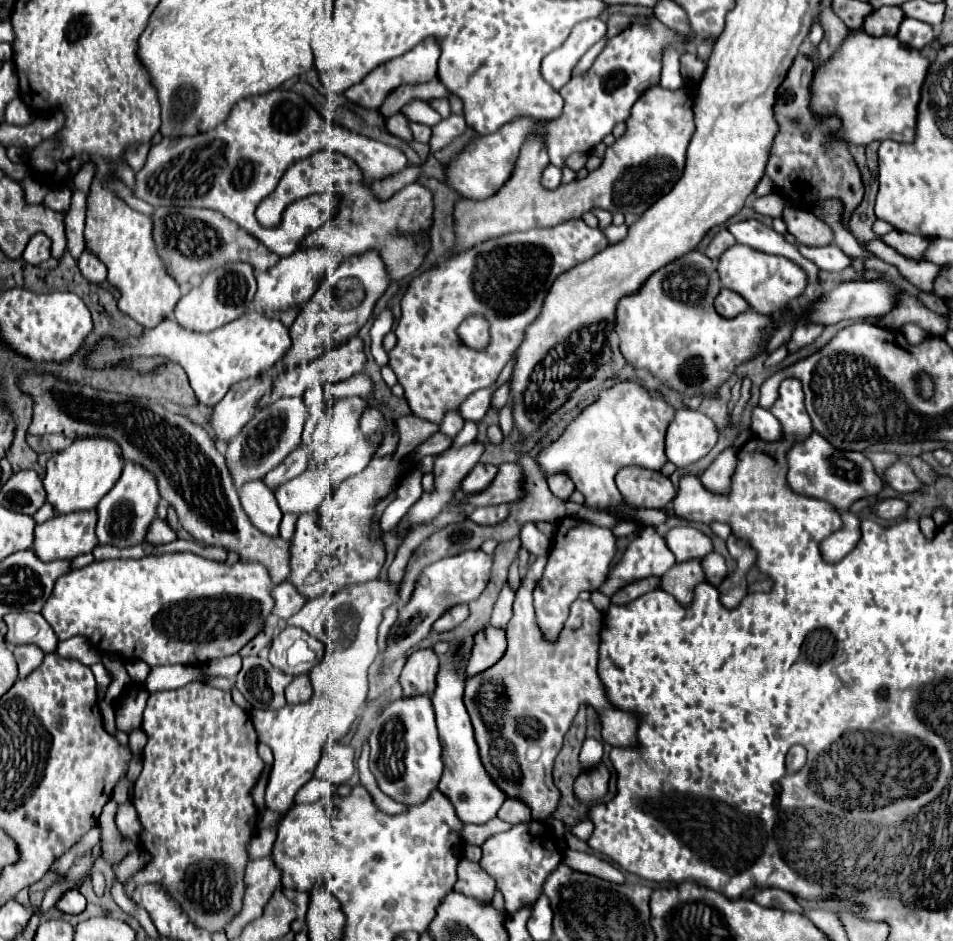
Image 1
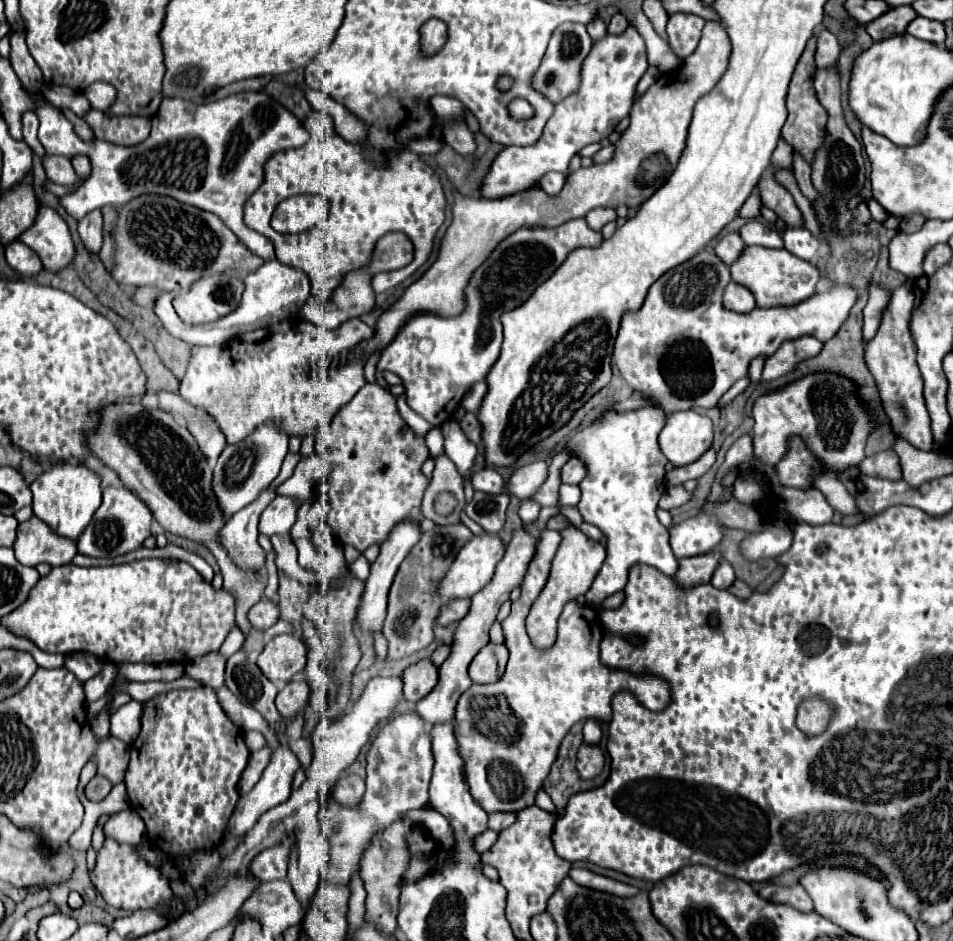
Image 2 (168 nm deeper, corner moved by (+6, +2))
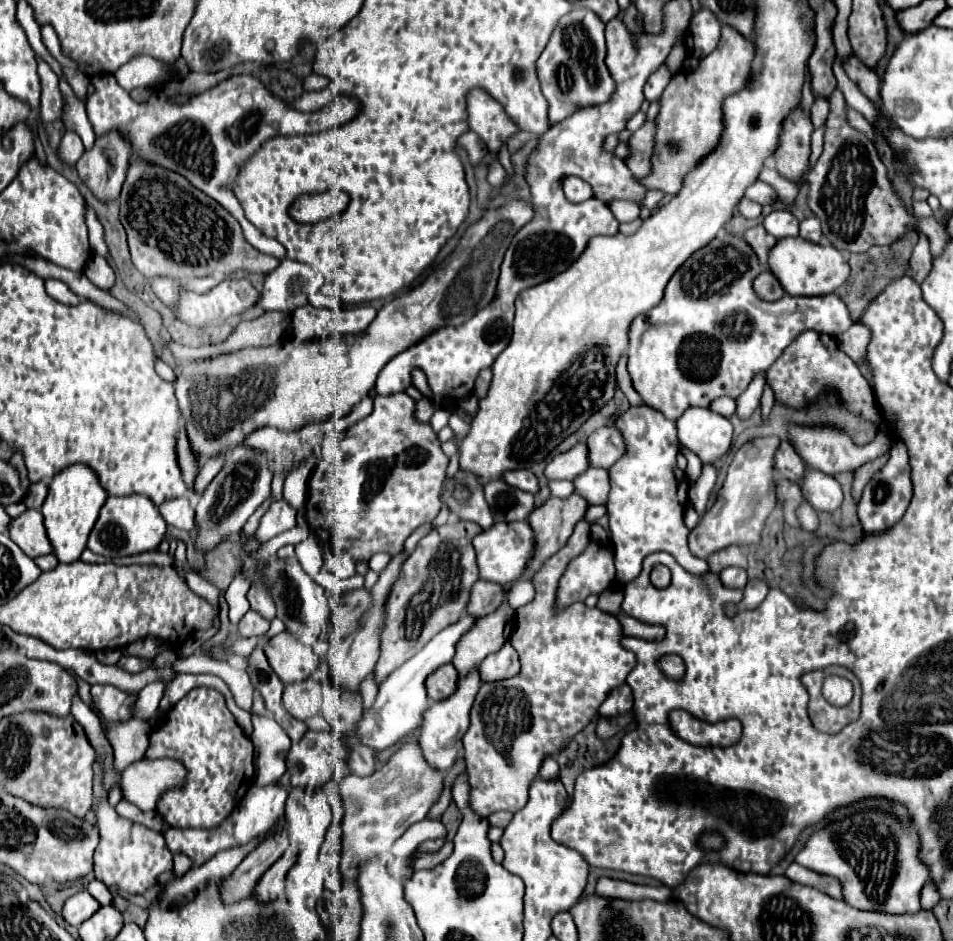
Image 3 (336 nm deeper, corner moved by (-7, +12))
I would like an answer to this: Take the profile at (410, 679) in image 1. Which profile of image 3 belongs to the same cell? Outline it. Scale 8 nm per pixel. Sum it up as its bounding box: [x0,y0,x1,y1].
[427,665,457,701]

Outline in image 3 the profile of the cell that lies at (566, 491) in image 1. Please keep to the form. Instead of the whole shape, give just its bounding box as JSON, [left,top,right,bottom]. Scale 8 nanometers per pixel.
[587,425,625,469]

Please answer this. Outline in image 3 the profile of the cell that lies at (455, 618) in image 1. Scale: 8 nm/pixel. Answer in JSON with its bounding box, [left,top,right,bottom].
[467,579,505,617]

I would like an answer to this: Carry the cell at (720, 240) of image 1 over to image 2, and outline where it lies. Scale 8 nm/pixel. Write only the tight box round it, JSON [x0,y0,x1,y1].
[714,233,746,265]

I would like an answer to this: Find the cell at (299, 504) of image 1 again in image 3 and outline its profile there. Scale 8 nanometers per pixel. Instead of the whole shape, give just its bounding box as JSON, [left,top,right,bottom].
[255,499,295,543]

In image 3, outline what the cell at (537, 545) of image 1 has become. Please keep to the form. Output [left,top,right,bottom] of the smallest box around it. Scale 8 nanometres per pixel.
[549,481,573,499]

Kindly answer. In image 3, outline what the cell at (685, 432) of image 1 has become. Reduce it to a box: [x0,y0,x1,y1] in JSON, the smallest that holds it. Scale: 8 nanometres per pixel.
[677,407,733,465]

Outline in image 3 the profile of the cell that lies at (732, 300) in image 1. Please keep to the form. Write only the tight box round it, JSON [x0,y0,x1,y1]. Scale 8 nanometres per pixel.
[755,271,785,301]

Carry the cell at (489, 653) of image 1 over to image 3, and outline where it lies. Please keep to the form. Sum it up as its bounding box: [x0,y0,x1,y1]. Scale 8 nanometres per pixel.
[479,643,519,683]

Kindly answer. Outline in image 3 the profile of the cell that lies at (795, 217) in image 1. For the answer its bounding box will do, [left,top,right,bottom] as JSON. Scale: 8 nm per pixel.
[775,103,811,181]

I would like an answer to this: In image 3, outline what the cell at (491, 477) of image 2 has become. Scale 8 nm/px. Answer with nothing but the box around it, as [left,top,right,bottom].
[503,469,539,493]

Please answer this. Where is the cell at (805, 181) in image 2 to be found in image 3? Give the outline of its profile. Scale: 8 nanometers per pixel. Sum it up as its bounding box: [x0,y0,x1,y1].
[811,97,829,127]

